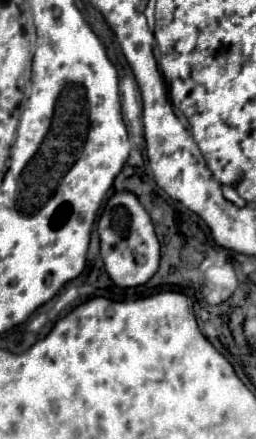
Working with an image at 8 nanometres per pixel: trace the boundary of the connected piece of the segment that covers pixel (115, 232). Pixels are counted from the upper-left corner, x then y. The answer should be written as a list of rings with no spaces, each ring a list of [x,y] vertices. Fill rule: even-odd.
[[[131,191],[115,193],[103,207],[97,231],[101,237],[101,255],[107,255],[107,259],[103,259],[105,269],[115,285],[135,287],[147,283],[153,277],[153,273],[159,267],[159,241],[155,237],[149,215],[141,207],[135,193]]]

